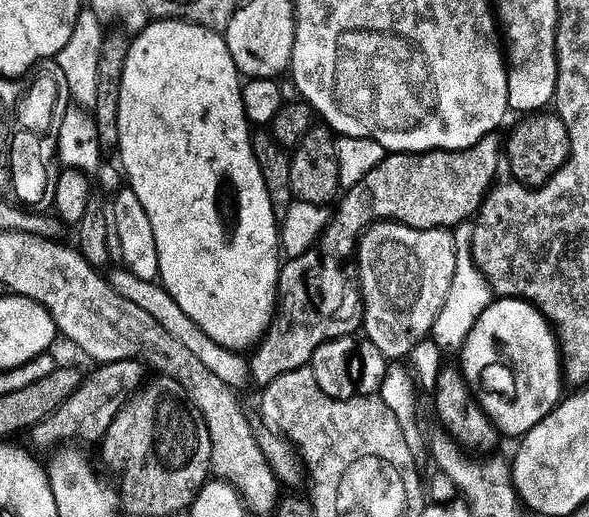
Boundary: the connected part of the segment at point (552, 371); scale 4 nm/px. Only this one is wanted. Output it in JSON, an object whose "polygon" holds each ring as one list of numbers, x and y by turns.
{"polygon":[[496,299,476,322,459,357,481,410,504,437,526,436,562,401,565,379,560,343,556,331,530,302]]}

